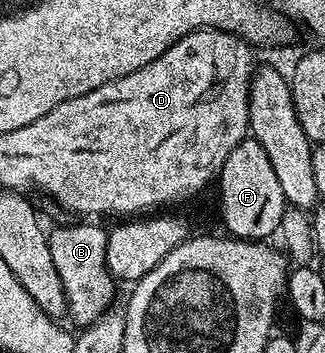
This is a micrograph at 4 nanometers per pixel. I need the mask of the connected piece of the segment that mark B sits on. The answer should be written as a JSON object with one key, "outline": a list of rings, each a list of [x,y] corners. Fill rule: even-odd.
{"outline":[[[94,221],[74,222],[78,223],[51,230],[48,238],[52,249],[52,265],[56,265],[56,273],[60,273],[60,285],[64,285],[66,315],[72,322],[79,323],[79,328],[85,329],[115,306],[116,280],[106,267],[107,228],[97,227]]]}

